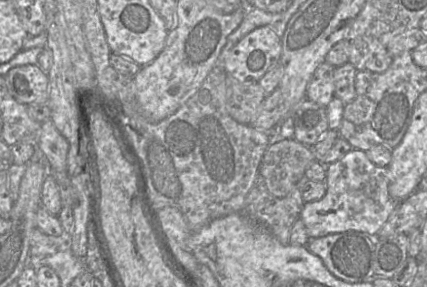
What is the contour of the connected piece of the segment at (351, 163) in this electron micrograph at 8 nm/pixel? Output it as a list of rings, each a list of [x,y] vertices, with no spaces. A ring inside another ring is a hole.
[[[352,149],[342,159],[329,164],[324,182],[327,187],[325,195],[318,201],[305,203],[300,213],[299,219],[305,224],[310,239],[349,231],[377,235],[399,204],[389,193],[388,167],[376,166],[362,150]]]

